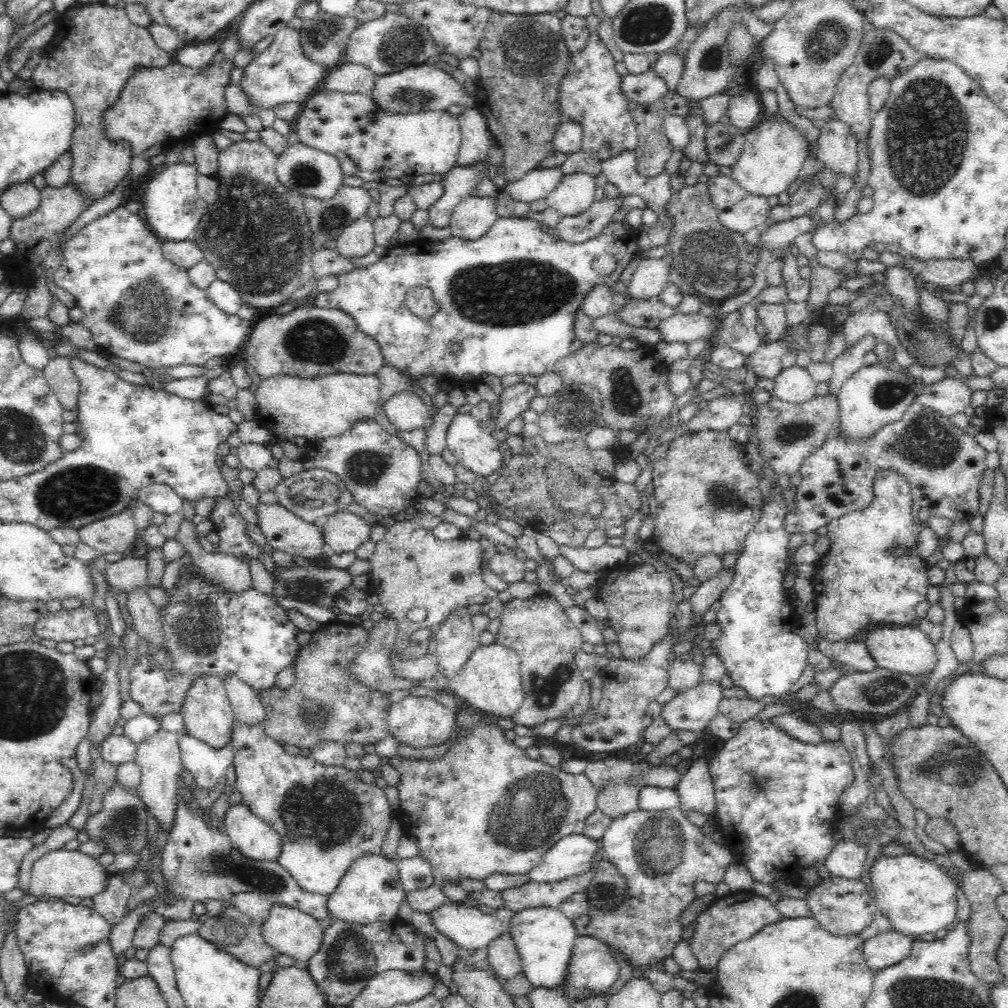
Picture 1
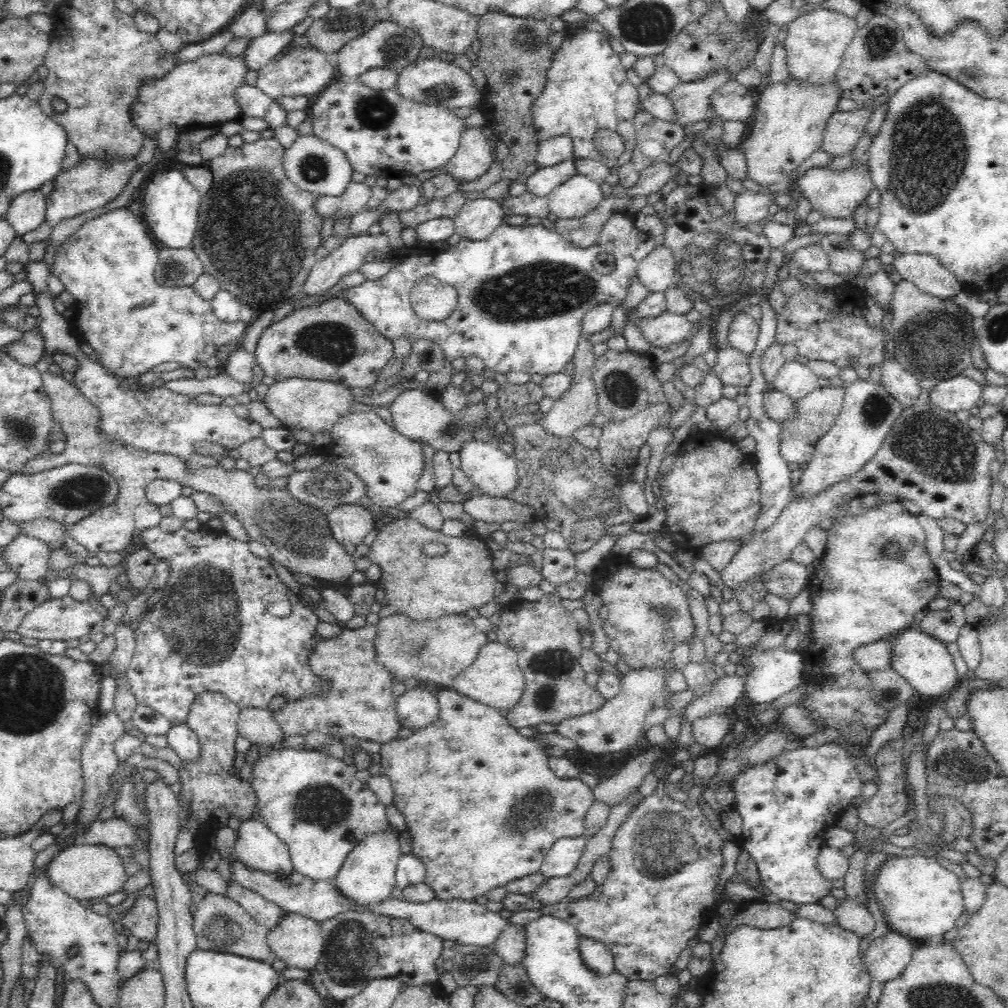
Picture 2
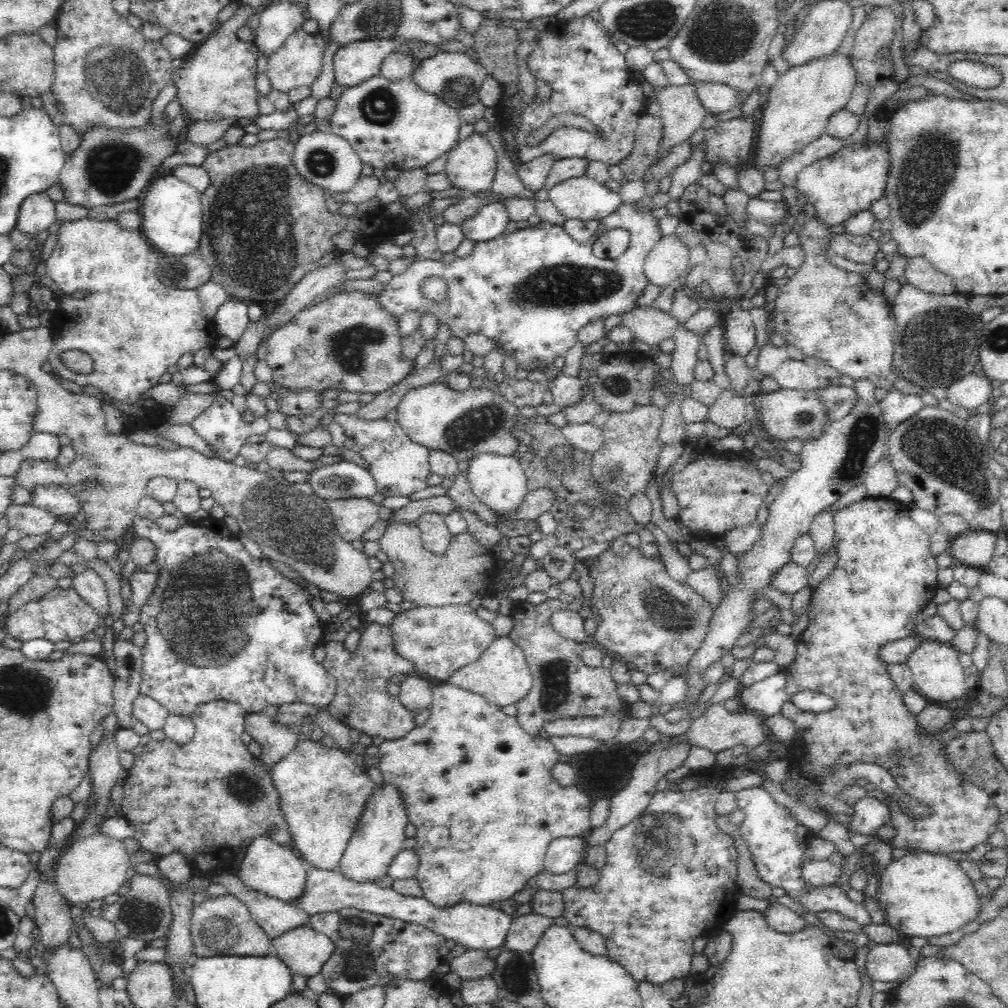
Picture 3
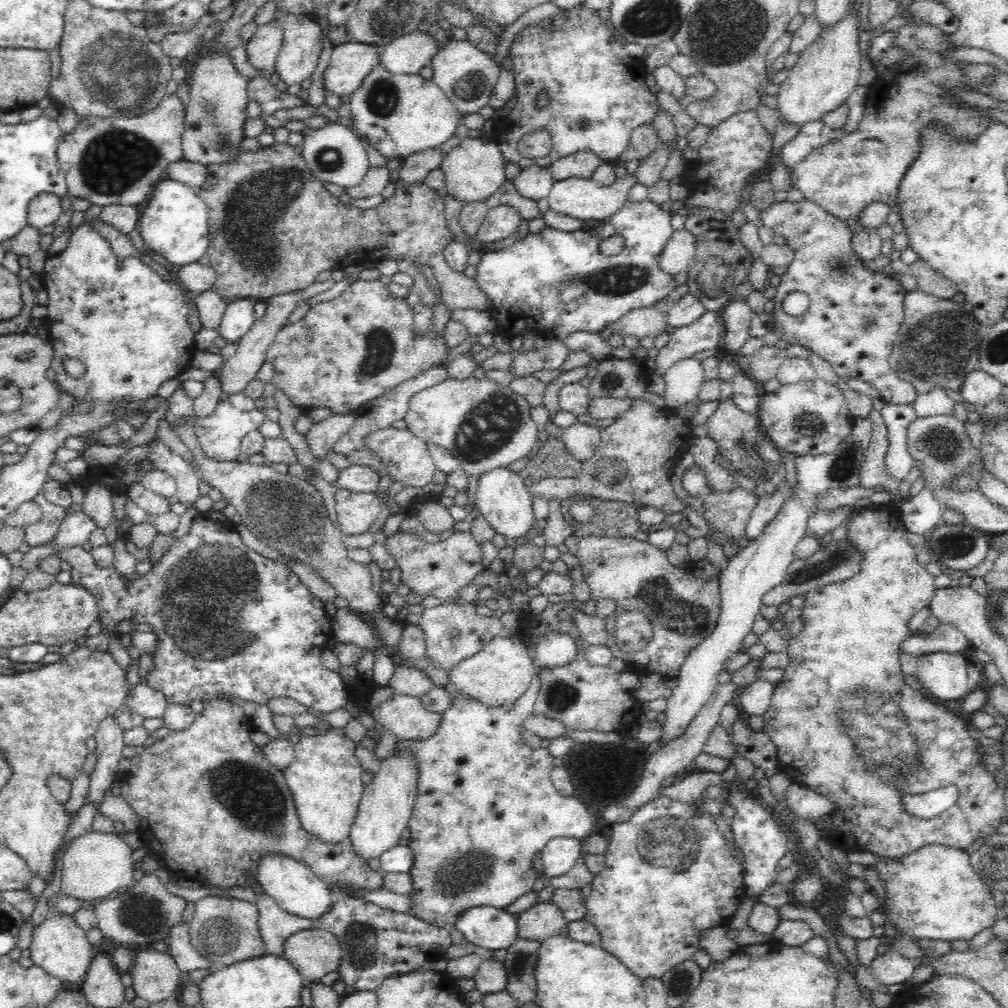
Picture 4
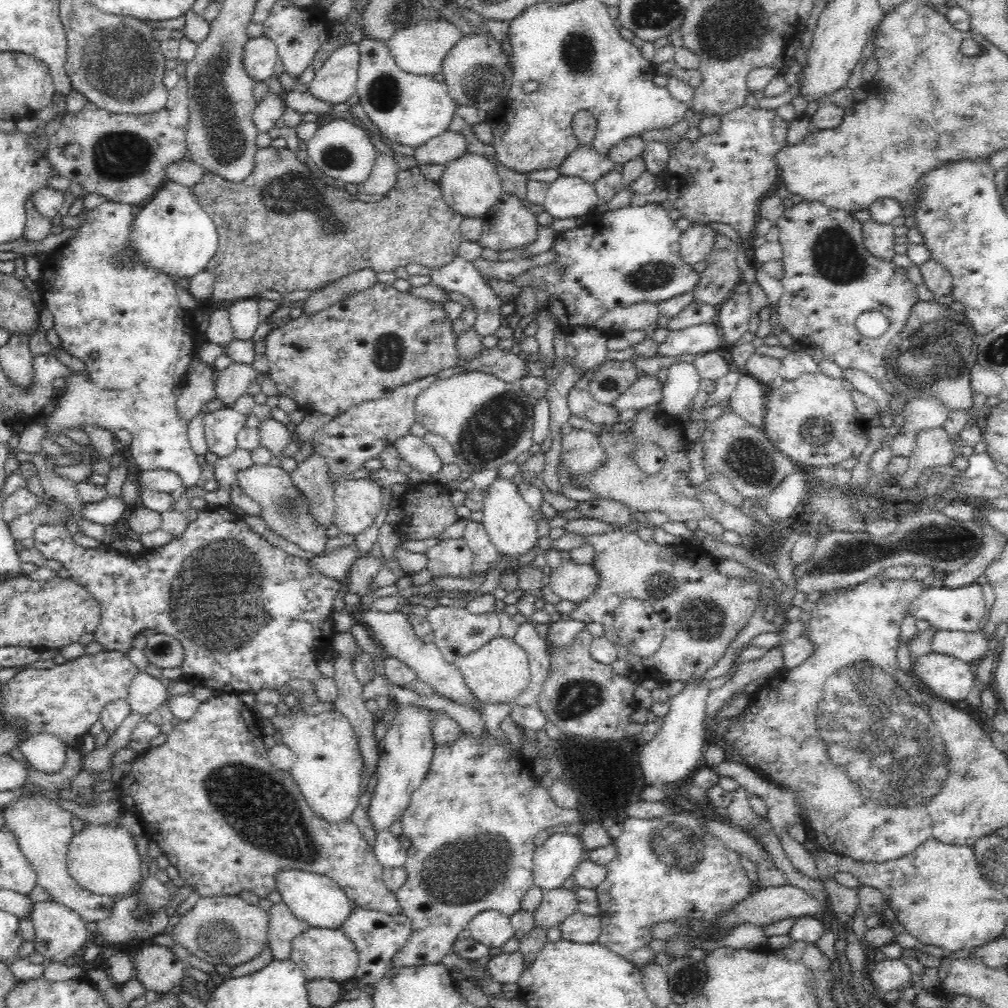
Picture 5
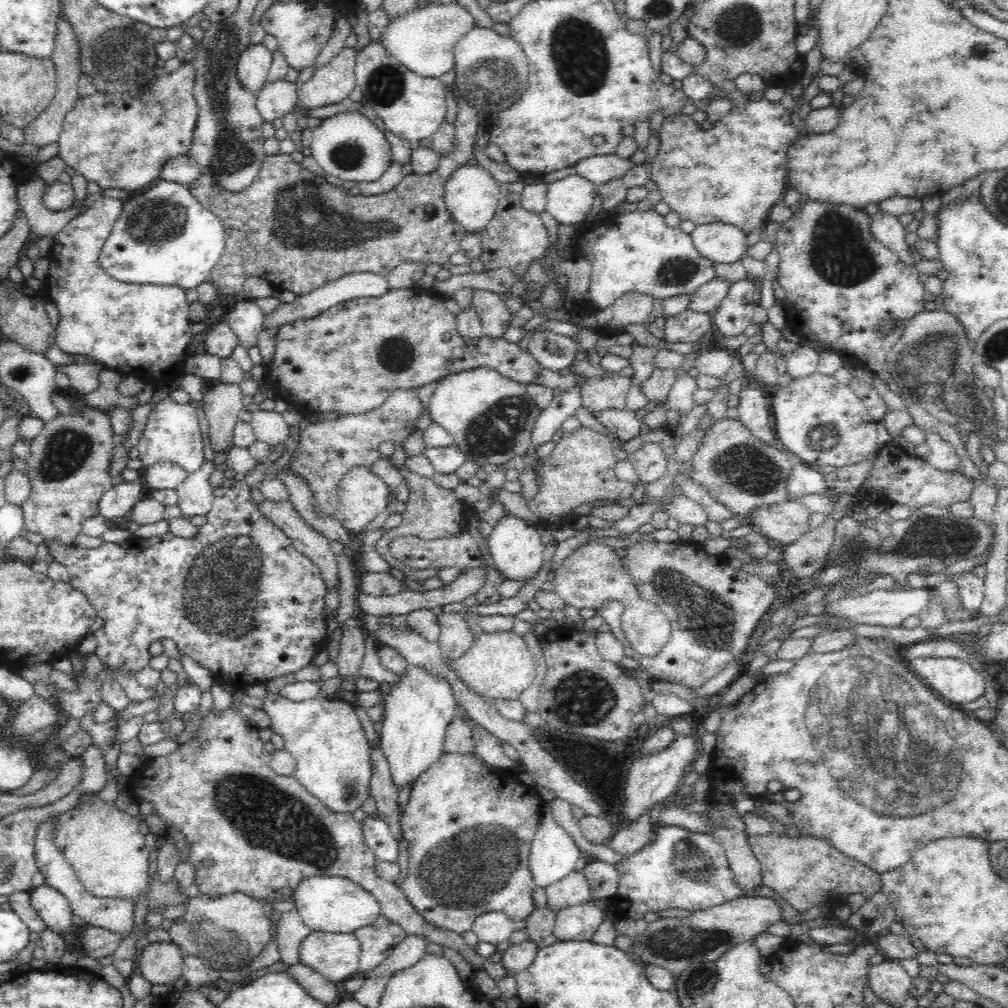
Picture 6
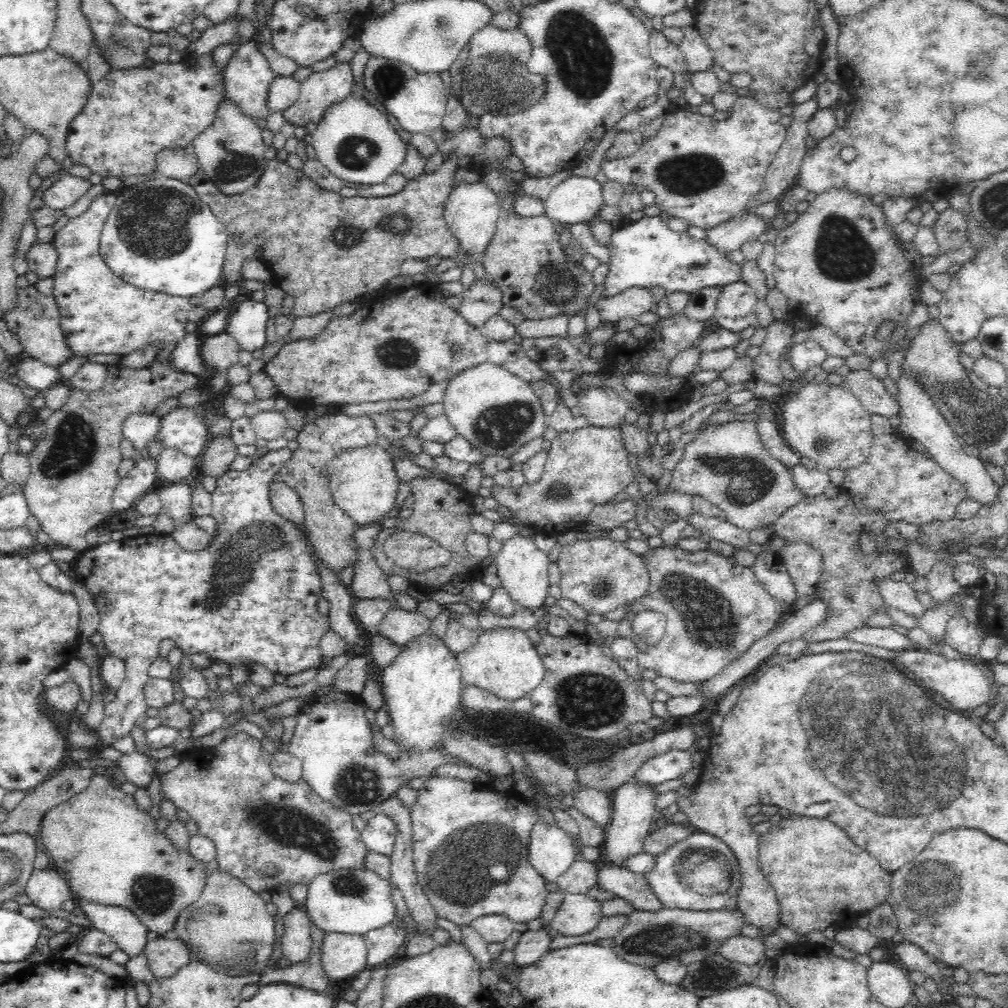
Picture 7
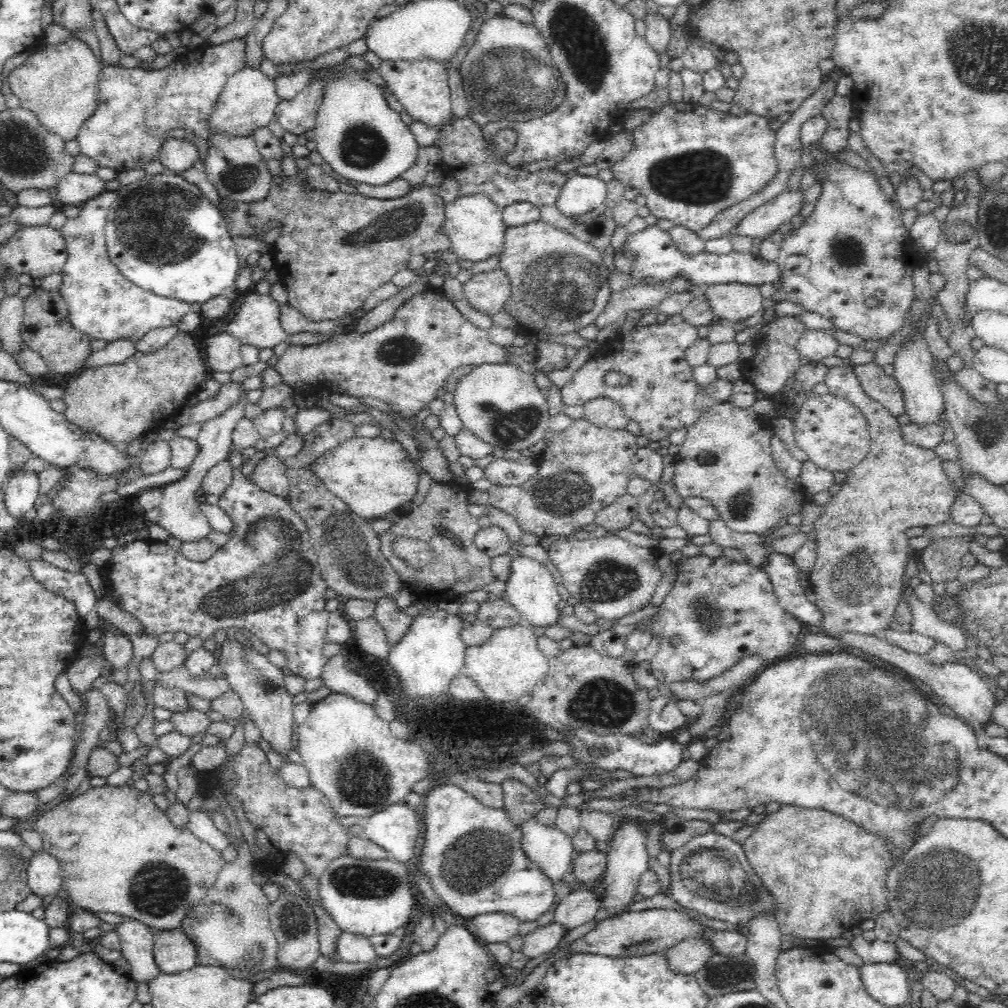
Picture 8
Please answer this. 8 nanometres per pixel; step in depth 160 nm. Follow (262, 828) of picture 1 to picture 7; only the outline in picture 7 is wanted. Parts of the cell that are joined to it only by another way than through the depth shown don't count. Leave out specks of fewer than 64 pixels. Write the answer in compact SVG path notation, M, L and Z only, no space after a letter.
M370 869L331 870L307 884L303 908L312 924L326 933L362 935L394 922L396 909L390 899L391 888L391 881L380 878Z

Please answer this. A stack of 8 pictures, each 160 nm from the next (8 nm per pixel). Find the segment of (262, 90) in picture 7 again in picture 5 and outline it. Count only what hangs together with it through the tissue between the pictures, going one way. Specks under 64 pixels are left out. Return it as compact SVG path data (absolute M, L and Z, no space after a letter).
M265 34L252 37L246 42L243 52L244 69L252 81L267 81L274 74L274 66L279 58L277 46Z

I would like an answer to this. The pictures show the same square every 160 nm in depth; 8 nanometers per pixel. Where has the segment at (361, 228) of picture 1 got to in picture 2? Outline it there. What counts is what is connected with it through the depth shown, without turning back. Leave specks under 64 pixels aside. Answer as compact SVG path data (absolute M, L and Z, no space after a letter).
M368 231L349 234L338 248L315 261L306 277L304 294L312 296L330 288L342 276L359 270L368 254L373 253L377 256L389 247L388 237L383 232L378 235L371 235Z

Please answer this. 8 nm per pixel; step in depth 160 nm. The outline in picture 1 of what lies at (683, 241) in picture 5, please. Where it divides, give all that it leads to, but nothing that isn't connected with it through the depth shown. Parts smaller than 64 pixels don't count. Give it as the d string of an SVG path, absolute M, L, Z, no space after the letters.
M665 258L642 259L626 285L630 298L644 300L653 296L658 297L664 286L671 282L668 264L669 261Z

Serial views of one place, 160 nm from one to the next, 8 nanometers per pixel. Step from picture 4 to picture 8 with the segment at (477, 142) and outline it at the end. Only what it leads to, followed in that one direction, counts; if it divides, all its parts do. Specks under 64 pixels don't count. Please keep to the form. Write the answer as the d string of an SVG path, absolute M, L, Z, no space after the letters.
M483 192L470 196L459 194L452 203L445 204L445 229L451 240L451 251L458 259L480 262L500 252L505 234L503 210L494 205Z

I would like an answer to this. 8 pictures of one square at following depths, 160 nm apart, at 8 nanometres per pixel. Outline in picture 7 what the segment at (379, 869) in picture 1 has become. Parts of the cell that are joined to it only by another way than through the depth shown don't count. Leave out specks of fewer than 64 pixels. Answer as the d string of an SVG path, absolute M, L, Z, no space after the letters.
M428 631L402 646L394 662L381 669L381 674L384 709L391 718L395 744L410 755L440 748L441 736L452 725L461 704L462 673L456 655Z

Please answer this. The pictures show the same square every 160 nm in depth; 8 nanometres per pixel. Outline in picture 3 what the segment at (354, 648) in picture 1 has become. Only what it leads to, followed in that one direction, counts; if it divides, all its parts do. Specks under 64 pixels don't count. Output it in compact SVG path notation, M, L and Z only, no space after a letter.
M372 623L364 628L354 651L348 651L343 642L328 641L325 643L326 656L321 663L328 674L337 681L337 698L325 708L305 703L283 705L279 708L274 720L285 727L292 728L294 725L317 724L318 716L326 713L351 729L358 729L364 739L379 736L383 740L396 740L406 736L415 727L414 713L408 711L400 700L392 698L387 692L387 687L394 674L412 674L412 665L410 661L406 661L394 651L392 640L392 630L388 625Z

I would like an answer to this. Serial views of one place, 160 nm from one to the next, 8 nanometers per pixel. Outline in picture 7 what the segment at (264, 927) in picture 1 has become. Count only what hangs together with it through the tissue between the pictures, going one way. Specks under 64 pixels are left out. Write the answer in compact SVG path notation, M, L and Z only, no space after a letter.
M325 933L321 940L320 960L332 980L353 978L366 970L367 946L362 935Z

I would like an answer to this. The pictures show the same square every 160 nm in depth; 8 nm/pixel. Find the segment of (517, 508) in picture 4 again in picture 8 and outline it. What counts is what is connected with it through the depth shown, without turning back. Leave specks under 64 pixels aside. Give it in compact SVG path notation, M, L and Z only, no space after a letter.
M519 555L511 558L509 578L505 581L507 599L520 614L522 621L530 626L550 626L558 624L558 617L565 611L558 594L556 582L542 562L528 556Z

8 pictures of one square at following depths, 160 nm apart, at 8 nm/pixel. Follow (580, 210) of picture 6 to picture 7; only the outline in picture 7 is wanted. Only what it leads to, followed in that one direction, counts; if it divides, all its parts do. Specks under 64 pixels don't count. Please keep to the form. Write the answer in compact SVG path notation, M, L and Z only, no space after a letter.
M570 175L550 191L545 216L564 227L587 223L603 205L602 187L594 178Z

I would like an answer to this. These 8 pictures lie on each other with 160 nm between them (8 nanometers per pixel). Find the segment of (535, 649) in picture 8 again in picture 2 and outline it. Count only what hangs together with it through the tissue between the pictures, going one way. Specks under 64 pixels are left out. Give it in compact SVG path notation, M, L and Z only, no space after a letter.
M498 641L487 642L480 648L478 656L458 676L454 677L452 688L459 694L476 700L479 704L501 710L510 710L520 701L525 681L518 666L516 651Z

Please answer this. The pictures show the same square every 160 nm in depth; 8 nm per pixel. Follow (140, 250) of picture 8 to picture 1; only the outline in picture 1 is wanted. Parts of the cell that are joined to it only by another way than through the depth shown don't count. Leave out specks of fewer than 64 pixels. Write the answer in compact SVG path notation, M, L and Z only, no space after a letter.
M185 161L166 166L165 170L152 176L144 190L142 215L151 231L163 240L194 239L200 220L208 213L209 207L197 193L199 170L195 163Z

